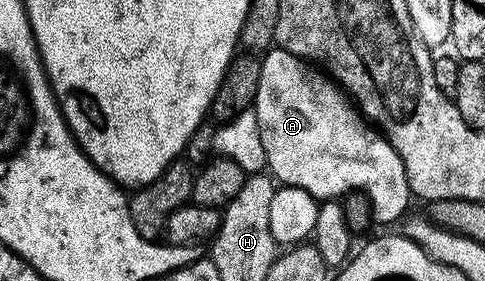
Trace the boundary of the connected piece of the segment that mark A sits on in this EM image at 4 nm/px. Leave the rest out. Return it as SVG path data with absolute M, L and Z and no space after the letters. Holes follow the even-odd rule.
M272 47L261 58L259 91L253 109L259 120L266 167L278 183L303 189L318 200L340 200L353 190L362 191L369 198L376 225L399 222L408 213L413 197L402 158L384 134L370 125L349 96L322 71L281 47ZM372 170L389 170L389 177L385 174L368 177Z

